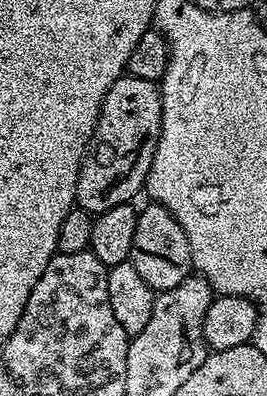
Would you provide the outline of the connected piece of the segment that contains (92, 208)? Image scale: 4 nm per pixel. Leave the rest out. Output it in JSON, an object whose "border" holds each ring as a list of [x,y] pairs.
{"border":[[[125,73],[118,81],[114,81],[114,85],[110,85],[100,106],[100,116],[96,122],[92,140],[89,141],[84,152],[84,160],[80,163],[80,172],[76,178],[76,203],[83,211],[93,216],[101,215],[106,209],[114,209],[114,205],[132,203],[135,195],[145,190],[161,125],[160,88],[153,80]]]}

